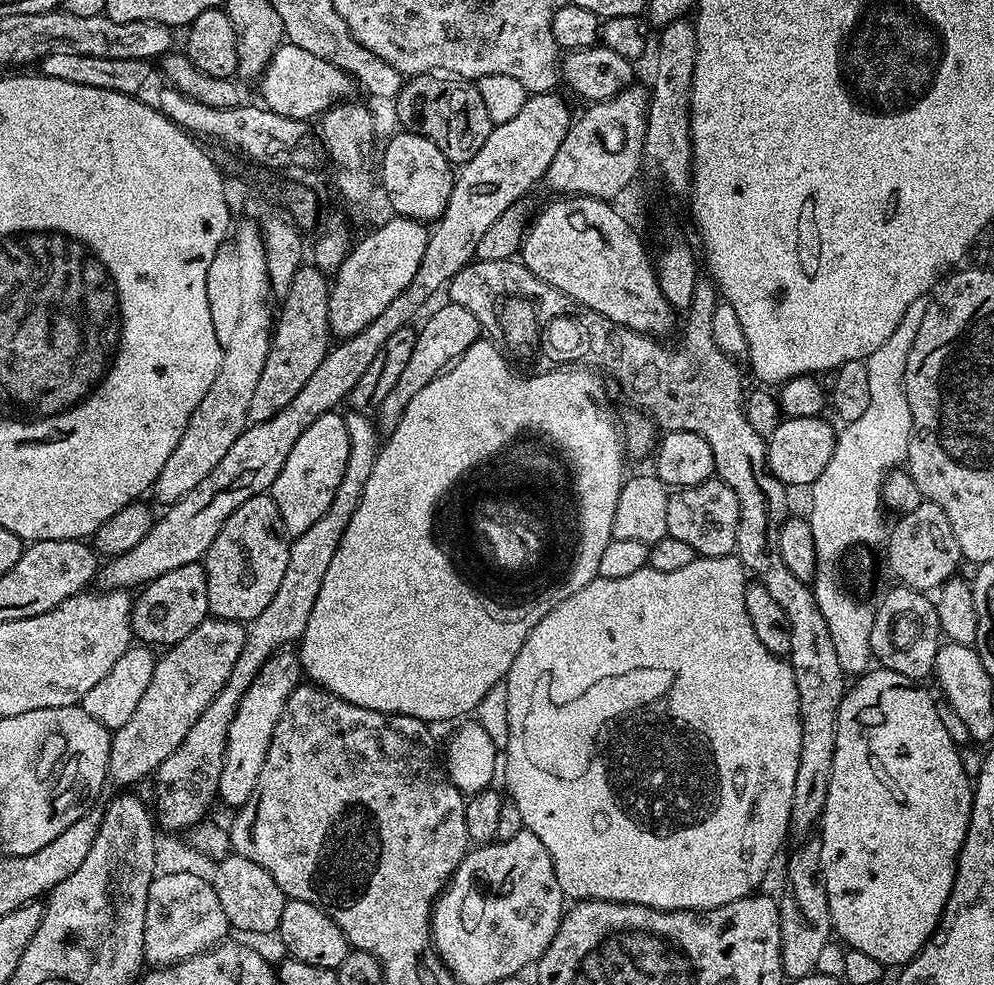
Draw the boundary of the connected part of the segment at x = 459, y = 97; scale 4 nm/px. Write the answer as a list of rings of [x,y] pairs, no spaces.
[[[421,74],[405,79],[394,99],[394,105],[399,127],[405,132],[417,132],[420,136],[430,138],[430,142],[442,150],[453,166],[470,162],[485,145],[494,127],[475,83],[449,78],[444,74]]]

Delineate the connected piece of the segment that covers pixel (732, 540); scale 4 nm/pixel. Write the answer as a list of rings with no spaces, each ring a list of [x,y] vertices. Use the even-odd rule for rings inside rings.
[[[713,478],[698,486],[677,488],[667,503],[668,535],[694,546],[700,556],[731,556],[736,552],[736,535],[740,533],[740,503],[738,494],[726,482]]]

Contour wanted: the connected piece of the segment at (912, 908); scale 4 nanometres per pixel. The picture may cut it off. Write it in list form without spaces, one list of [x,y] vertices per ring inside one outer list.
[[[879,666],[864,672],[855,682],[857,684],[853,688],[851,685],[845,691],[844,697],[840,699],[840,707],[836,709],[834,766],[830,774],[830,790],[826,794],[824,814],[820,817],[818,825],[822,878],[835,935],[841,936],[851,951],[870,954],[870,958],[874,958],[879,964],[903,966],[909,964],[924,949],[925,942],[940,925],[940,917],[944,914],[950,890],[956,881],[956,860],[960,856],[968,833],[968,823],[972,821],[974,784],[970,779],[970,772],[968,776],[963,762],[960,761],[961,749],[952,741],[950,734],[946,734],[946,726],[942,726],[940,721],[940,708],[932,701],[931,694],[924,686],[894,670]]]

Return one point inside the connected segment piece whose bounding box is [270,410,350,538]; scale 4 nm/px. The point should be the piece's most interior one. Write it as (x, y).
(305, 486)

